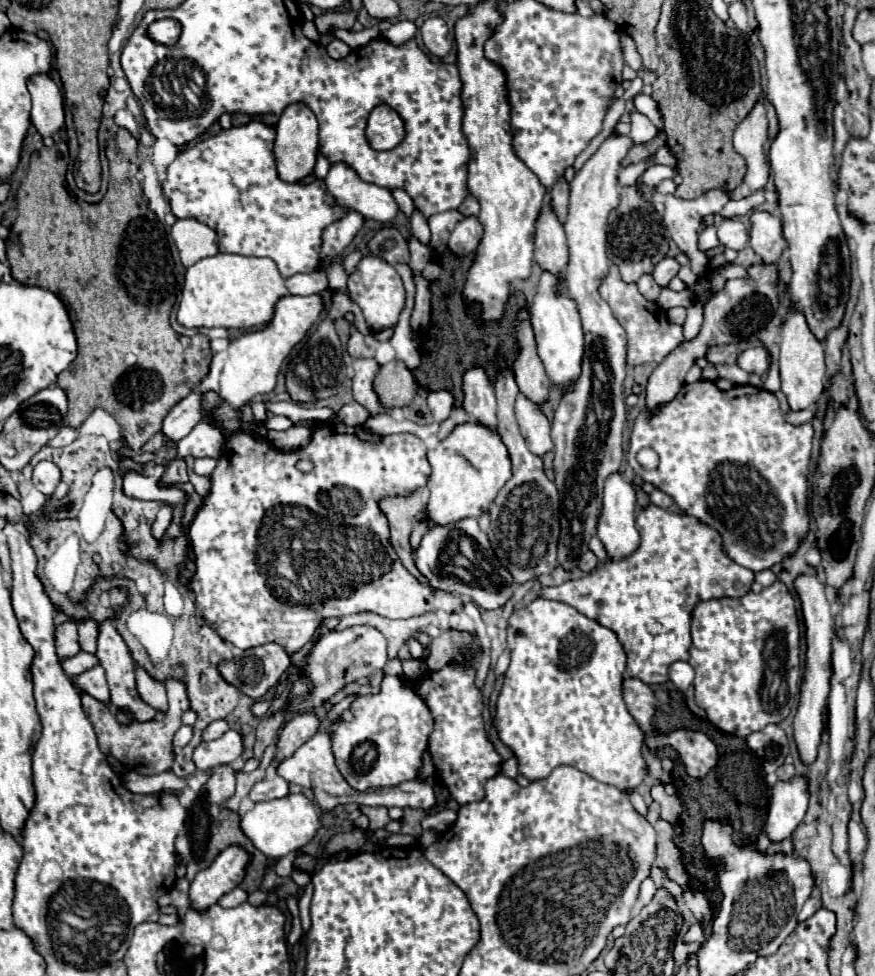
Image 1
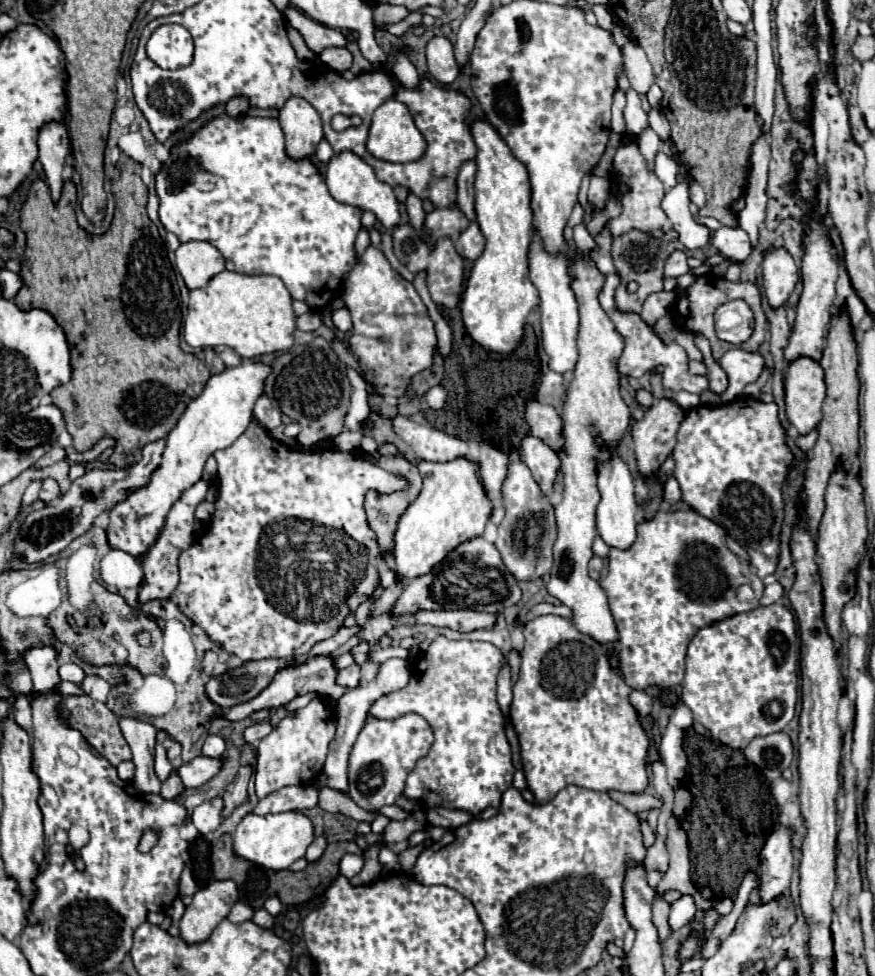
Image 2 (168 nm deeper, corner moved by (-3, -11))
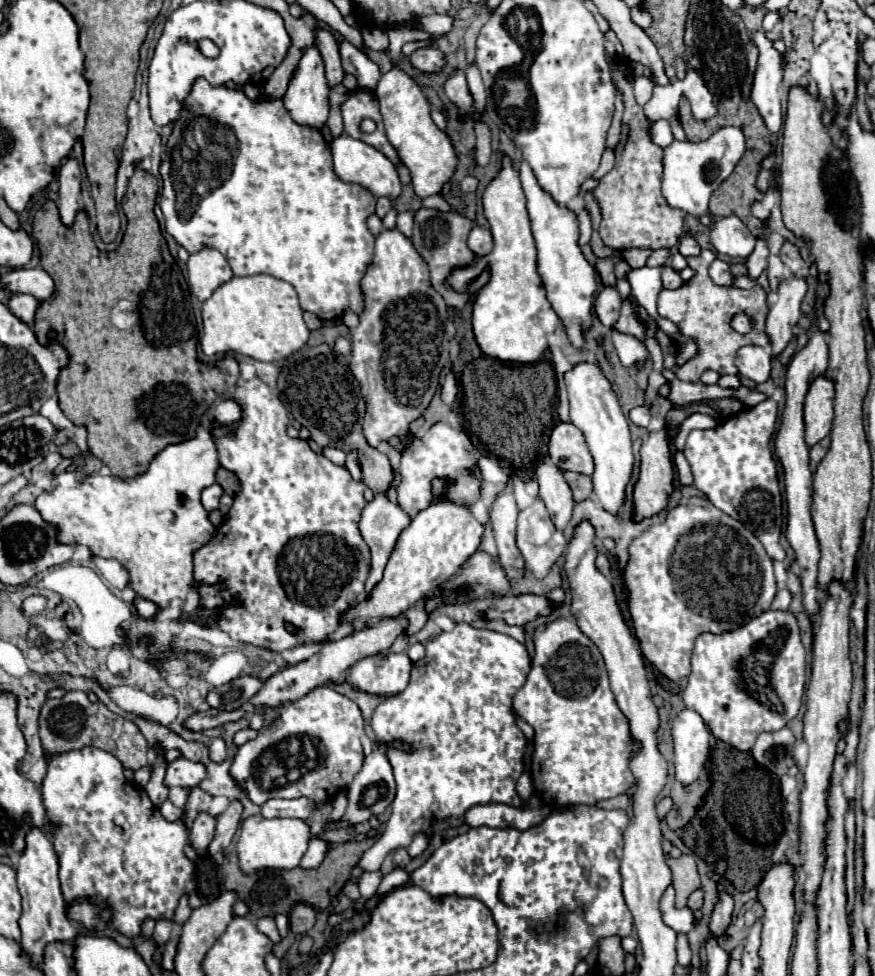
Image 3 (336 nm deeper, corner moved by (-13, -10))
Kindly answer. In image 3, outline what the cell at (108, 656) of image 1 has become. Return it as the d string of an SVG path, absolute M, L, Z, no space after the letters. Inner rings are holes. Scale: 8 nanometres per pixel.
M158 750L158 760L150 766L152 768L152 778L150 778L150 782L146 784L146 794L148 794L148 798L152 800L152 804L156 806L156 808L160 808L160 804L166 800L166 796L168 796L168 788L164 786L164 770L166 770L166 762L164 762L164 756L162 756L162 752Z

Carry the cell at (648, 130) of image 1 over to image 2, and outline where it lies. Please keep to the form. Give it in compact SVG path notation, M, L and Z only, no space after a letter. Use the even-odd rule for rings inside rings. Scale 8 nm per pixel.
M628 89L626 93L628 105L624 109L624 119L626 119L626 133L638 137L640 133L644 133L648 129L648 119L646 119L646 111L642 109L640 97L634 89Z

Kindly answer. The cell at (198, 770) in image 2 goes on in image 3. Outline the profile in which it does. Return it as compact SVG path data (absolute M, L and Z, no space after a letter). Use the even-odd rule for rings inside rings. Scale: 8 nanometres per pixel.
M176 758L174 762L168 764L166 768L166 778L164 786L188 786L194 788L200 784L200 780L206 776L206 768L198 762L190 762L186 758Z

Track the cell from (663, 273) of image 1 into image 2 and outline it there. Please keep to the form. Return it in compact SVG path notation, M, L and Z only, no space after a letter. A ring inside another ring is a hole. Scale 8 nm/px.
M674 251L670 255L670 259L664 265L664 277L672 277L678 279L680 275L688 273L688 265L686 265L686 255L682 251Z

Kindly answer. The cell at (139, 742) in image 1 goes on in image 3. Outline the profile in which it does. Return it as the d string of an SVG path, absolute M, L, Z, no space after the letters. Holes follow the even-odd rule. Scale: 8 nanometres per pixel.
M66 692L58 700L46 700L38 714L40 742L46 756L64 754L84 746L94 746L116 756L124 768L136 772L146 766L146 738L140 734L136 724L110 712L104 704L92 704L84 692Z

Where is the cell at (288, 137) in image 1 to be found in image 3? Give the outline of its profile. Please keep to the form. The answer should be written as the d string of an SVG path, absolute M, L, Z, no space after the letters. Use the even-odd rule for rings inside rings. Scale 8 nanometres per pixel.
M312 44L310 48L302 50L302 58L288 82L288 90L282 96L282 102L286 106L286 110L290 112L290 116L294 118L294 122L304 124L304 126L312 126L312 128L322 128L326 124L328 118L328 84L326 84L326 76L324 76L324 60L320 56L320 50L316 48L316 44Z

